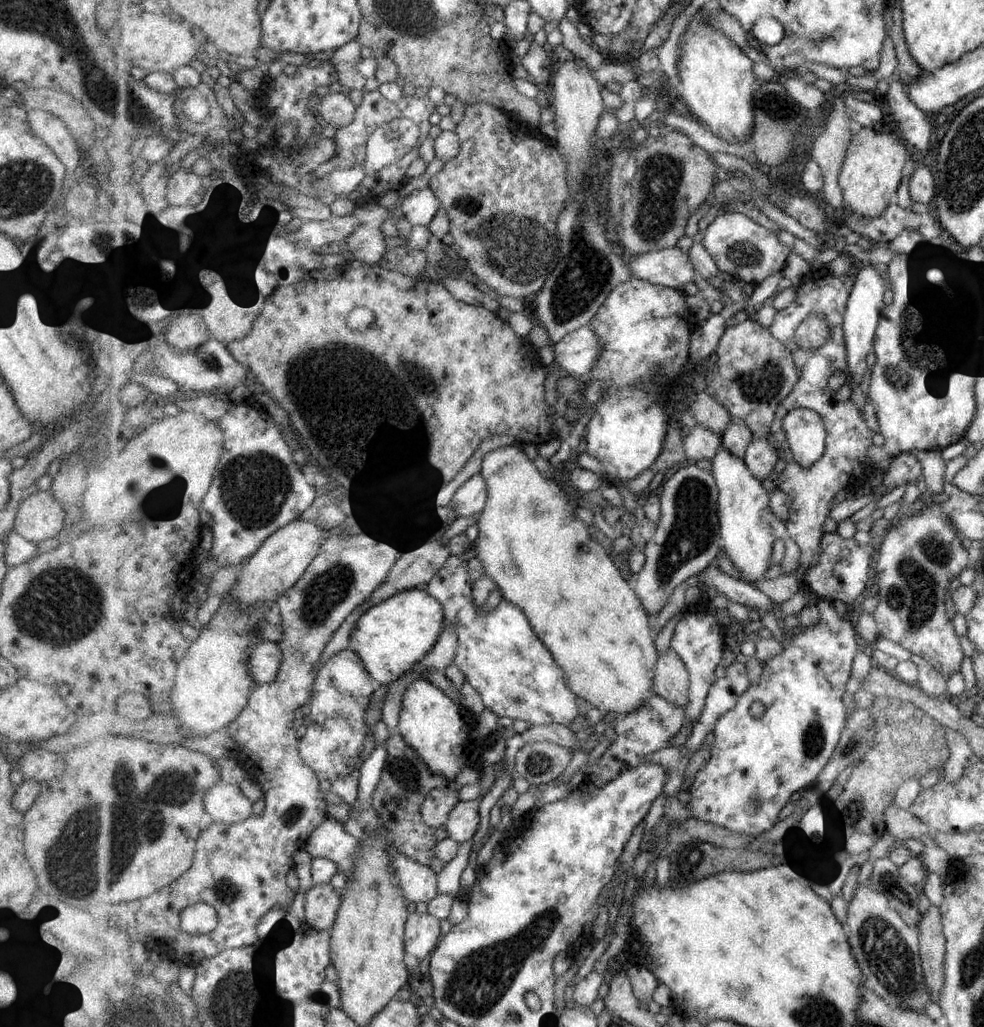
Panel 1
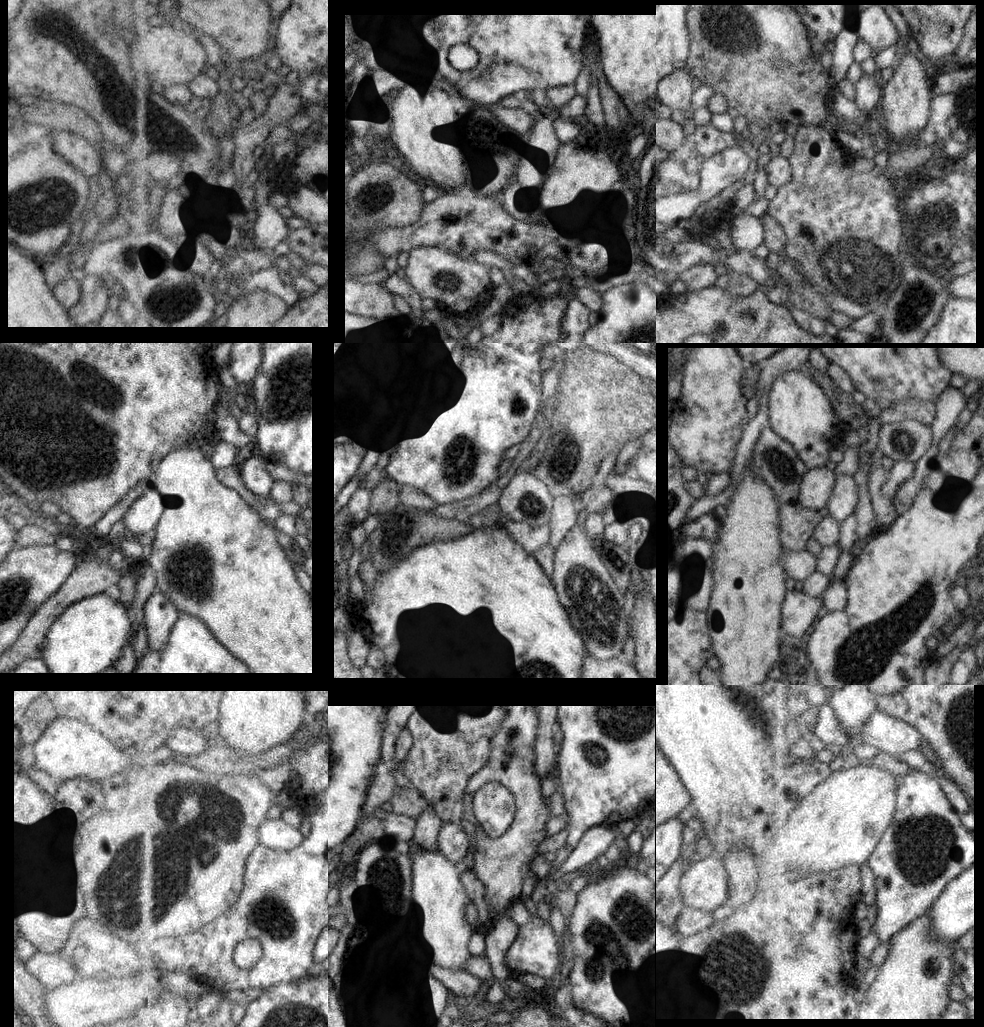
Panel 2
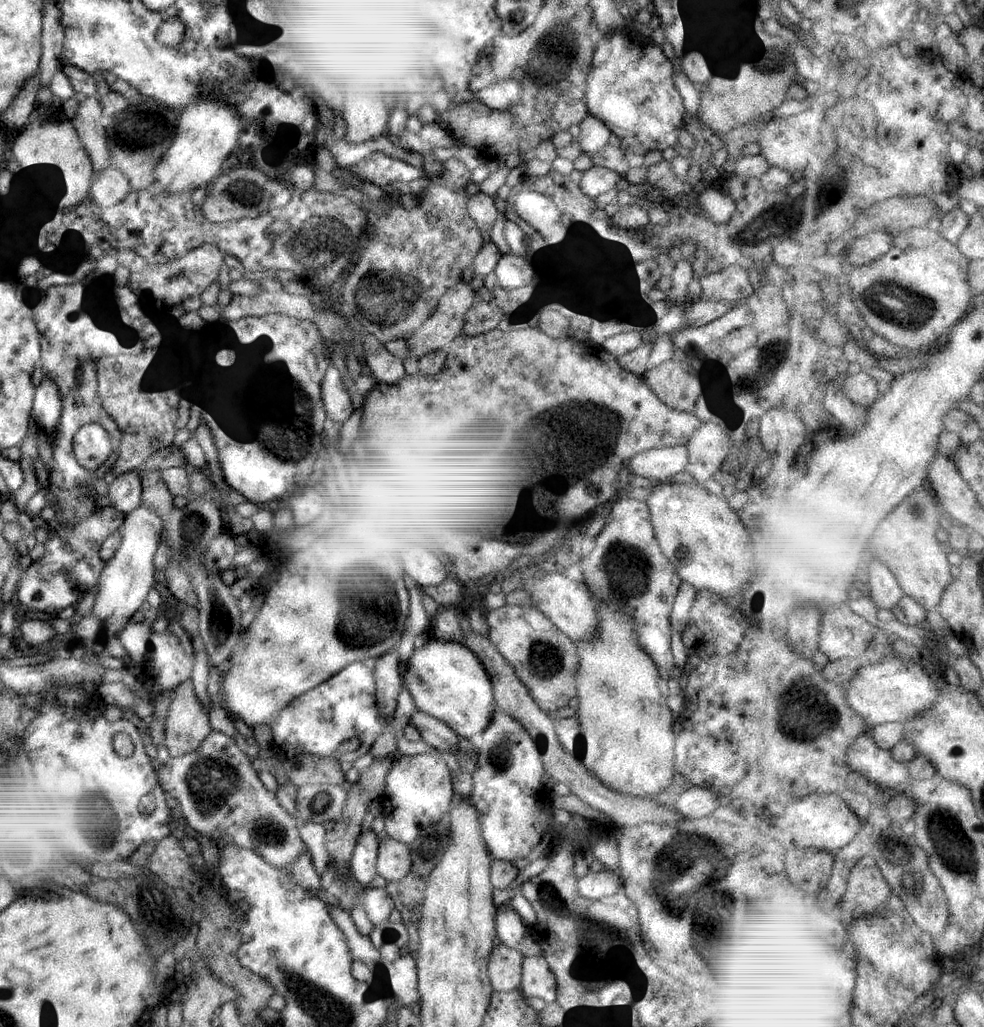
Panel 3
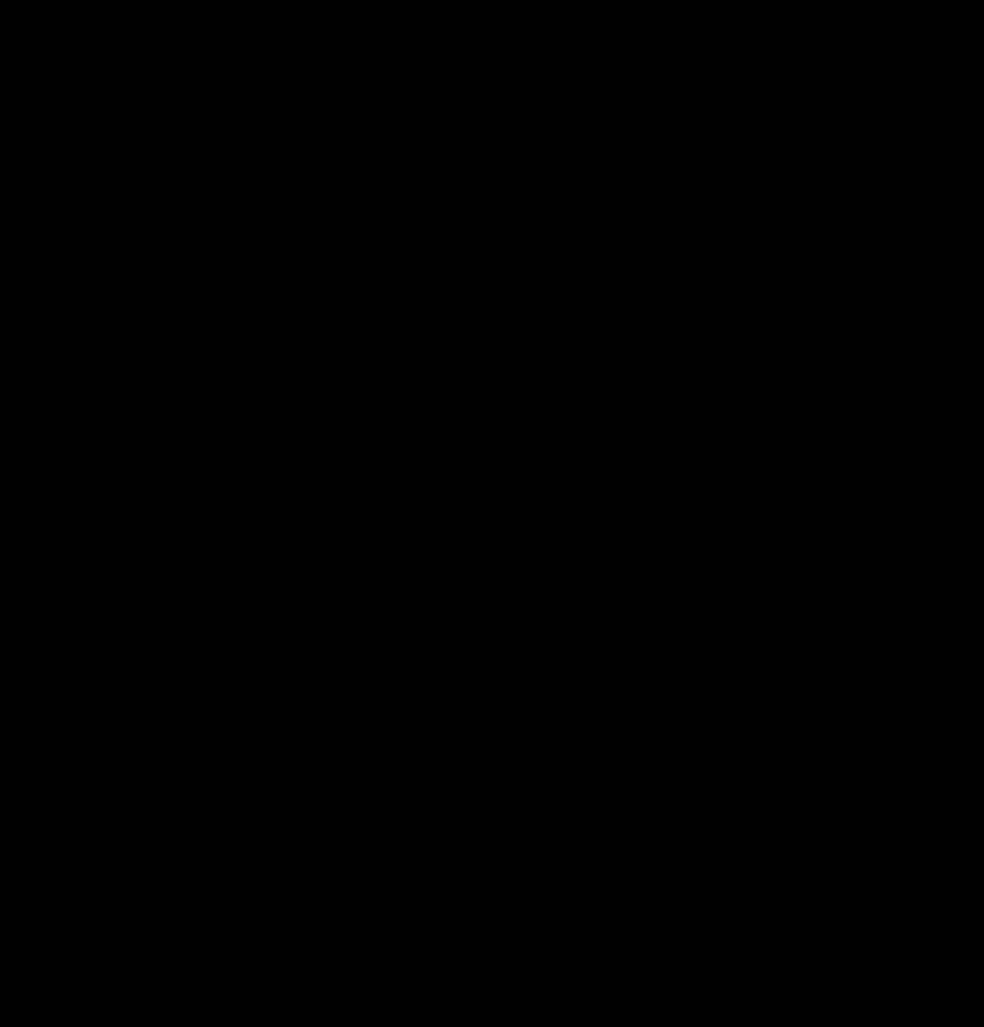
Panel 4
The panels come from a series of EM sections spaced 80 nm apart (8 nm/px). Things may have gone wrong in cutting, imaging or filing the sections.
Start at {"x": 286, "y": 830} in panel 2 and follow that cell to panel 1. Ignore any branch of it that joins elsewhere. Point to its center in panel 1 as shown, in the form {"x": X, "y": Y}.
{"x": 226, "y": 803}

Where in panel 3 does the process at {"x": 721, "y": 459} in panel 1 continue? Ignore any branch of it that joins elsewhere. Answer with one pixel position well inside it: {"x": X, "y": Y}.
{"x": 123, "y": 582}

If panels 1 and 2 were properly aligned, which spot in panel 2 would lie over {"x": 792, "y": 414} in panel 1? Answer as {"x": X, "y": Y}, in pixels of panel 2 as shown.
{"x": 482, "y": 789}

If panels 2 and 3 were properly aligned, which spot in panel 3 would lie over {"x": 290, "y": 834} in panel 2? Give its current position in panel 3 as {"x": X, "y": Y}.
{"x": 598, "y": 883}

